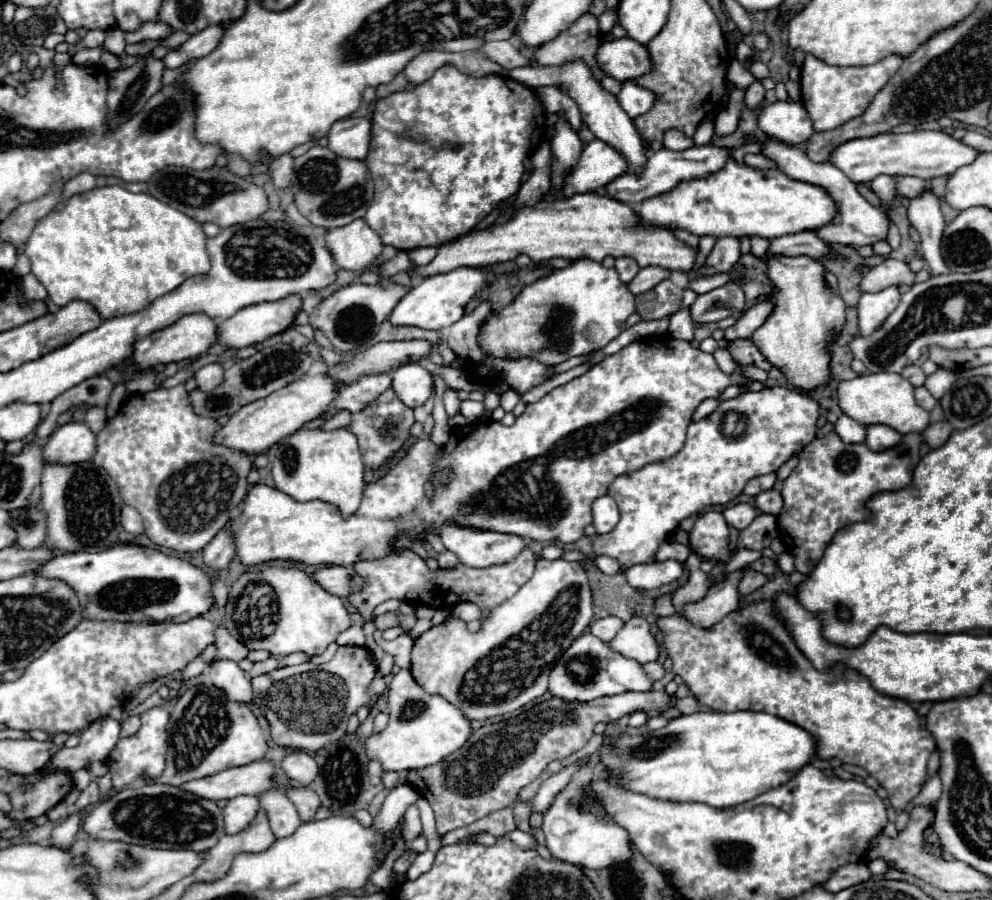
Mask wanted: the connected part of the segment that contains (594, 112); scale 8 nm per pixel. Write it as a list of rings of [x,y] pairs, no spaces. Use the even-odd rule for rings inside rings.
[[[572,60],[572,62],[560,64],[560,66],[514,68],[514,70],[508,70],[508,76],[514,78],[516,82],[522,82],[522,84],[530,86],[530,88],[540,88],[540,86],[558,86],[558,88],[562,88],[580,106],[582,120],[588,124],[592,134],[596,138],[604,140],[606,144],[614,146],[616,150],[620,150],[628,160],[628,166],[630,166],[628,170],[630,172],[640,172],[642,170],[642,166],[646,164],[646,148],[644,148],[644,142],[642,142],[640,134],[636,132],[636,126],[634,126],[632,118],[620,108],[616,96],[600,86],[600,82],[594,78],[590,66],[584,60]]]

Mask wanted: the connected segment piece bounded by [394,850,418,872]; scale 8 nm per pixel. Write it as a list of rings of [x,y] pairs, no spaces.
[[[404,852],[398,860],[396,860],[396,864],[394,864],[394,872],[406,872],[406,868],[414,862],[414,858],[416,858],[418,854],[416,852]]]

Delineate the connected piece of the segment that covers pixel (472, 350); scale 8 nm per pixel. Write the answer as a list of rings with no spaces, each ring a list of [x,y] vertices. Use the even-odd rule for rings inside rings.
[[[482,302],[472,314],[464,316],[456,324],[448,328],[448,346],[460,360],[472,360],[472,362],[486,362],[486,356],[482,354],[478,346],[478,328],[482,320],[490,314],[488,302]]]

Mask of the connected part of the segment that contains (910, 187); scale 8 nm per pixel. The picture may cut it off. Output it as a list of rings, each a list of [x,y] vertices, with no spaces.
[[[898,176],[896,178],[896,188],[898,194],[908,196],[908,198],[918,198],[920,194],[930,190],[930,184],[922,178],[912,178],[912,176]]]

